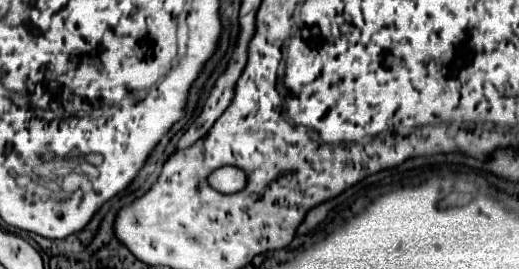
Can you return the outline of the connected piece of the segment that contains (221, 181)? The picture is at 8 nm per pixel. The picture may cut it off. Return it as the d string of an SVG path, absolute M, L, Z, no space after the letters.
M225 165L207 177L207 185L221 193L235 193L245 187L245 173L239 167Z

